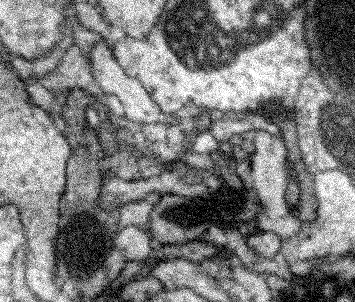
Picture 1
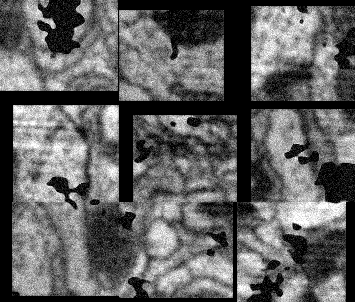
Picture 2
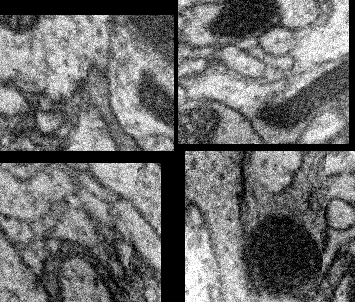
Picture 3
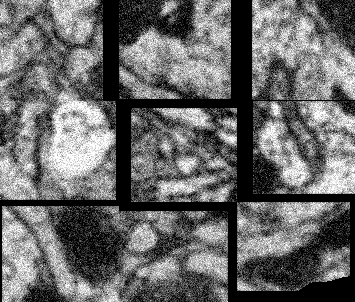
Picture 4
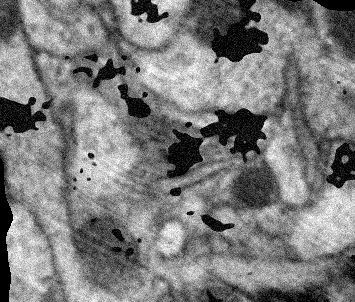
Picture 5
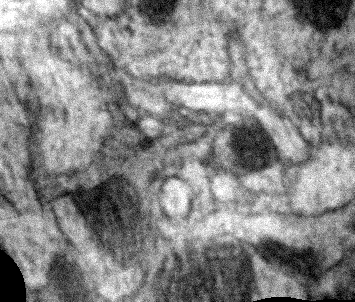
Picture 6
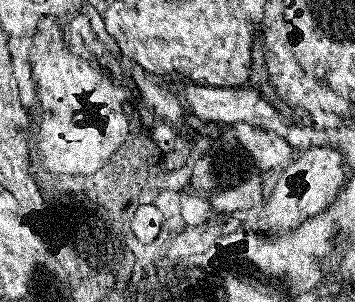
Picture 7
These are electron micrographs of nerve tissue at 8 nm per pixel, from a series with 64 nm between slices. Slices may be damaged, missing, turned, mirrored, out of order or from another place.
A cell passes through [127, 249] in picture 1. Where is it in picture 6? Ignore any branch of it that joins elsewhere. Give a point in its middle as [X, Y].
[177, 193]

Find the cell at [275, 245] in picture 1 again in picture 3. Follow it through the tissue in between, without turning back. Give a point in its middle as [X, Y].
[281, 43]

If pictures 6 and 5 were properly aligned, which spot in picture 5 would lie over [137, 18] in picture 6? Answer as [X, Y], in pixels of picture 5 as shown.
[195, 43]

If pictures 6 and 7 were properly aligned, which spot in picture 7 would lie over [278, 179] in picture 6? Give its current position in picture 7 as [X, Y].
[256, 193]

